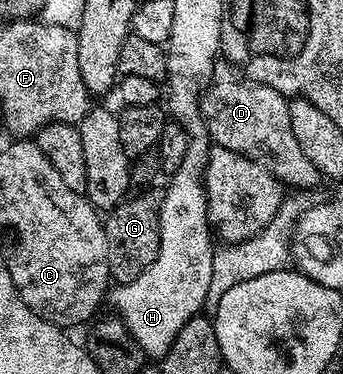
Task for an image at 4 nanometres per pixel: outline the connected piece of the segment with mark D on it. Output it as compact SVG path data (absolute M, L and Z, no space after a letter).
M229 62L221 63L214 63L211 79L199 96L201 117L205 120L210 141L218 148L226 148L255 161L282 185L313 188L322 183L321 172L307 162L299 141L295 134L291 134L289 100L279 90L249 79L240 67Z

